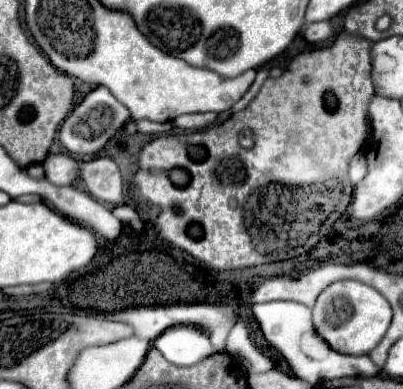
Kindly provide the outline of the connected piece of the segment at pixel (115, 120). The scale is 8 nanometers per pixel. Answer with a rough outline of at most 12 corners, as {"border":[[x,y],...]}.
{"border":[[97,87],[65,119],[59,141],[91,155],[123,127],[127,109]]}

